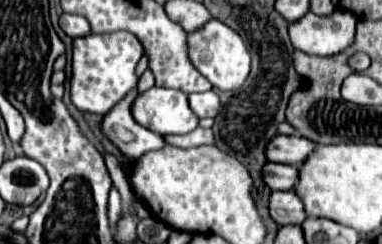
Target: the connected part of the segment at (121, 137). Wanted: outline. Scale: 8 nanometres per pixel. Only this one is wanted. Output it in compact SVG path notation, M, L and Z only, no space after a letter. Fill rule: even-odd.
M135 88L125 100L121 100L105 118L103 118L103 130L107 138L119 148L121 154L127 154L129 158L137 160L139 156L151 152L151 150L161 150L167 146L165 138L161 134L155 134L147 130L145 126L137 124L135 118L131 116L131 105L138 95Z

